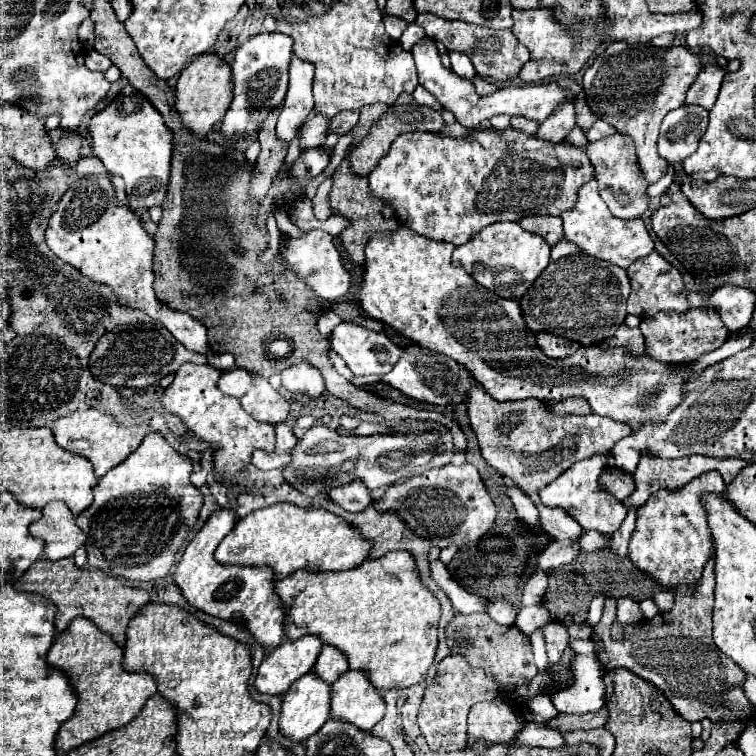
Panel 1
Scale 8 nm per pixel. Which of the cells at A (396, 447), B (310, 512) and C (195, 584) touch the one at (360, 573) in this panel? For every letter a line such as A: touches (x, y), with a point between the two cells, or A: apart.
A: apart
B: touches (323, 572)
C: touches (283, 607)

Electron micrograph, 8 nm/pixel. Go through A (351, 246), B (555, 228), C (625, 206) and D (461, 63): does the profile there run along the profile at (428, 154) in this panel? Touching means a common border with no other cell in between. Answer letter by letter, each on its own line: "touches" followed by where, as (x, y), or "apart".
A: touches (372, 193)
B: touches (538, 215)
C: touches (591, 163)
D: apart

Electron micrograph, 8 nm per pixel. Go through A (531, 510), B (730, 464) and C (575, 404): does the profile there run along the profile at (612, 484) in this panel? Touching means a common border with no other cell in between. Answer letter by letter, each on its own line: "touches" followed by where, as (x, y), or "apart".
A: apart
B: touches (634, 488)
C: apart

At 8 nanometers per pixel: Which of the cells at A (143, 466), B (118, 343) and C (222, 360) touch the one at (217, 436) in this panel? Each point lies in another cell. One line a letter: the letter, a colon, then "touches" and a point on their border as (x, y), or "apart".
A: apart
B: touches (191, 363)
C: touches (214, 367)

